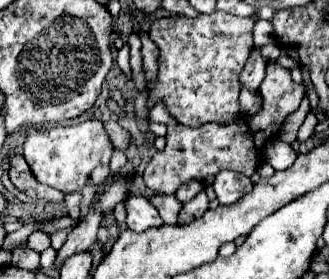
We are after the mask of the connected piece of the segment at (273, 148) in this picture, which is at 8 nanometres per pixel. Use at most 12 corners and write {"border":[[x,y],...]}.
{"border":[[283,140],[263,146],[263,160],[275,170],[295,162],[295,150]]}

